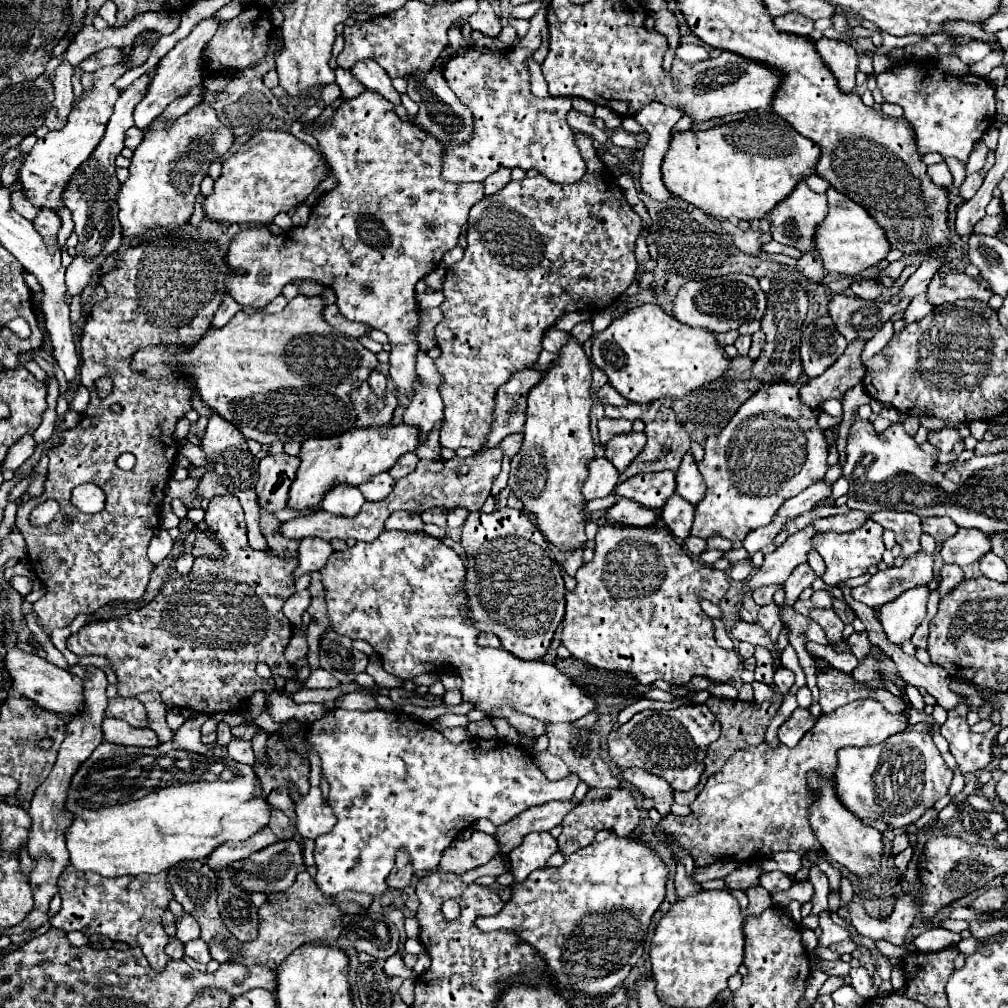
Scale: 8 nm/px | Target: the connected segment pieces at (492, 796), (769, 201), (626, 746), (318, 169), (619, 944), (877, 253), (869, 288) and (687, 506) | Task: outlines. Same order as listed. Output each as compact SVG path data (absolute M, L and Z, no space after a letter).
M384 709L326 711L322 719L310 725L304 737L304 745L316 751L322 761L322 775L330 783L330 807L338 817L334 829L328 835L320 835L316 839L314 849L318 869L316 883L328 897L342 891L358 891L380 897L388 891L386 877L392 871L394 857L400 847L414 855L412 861L416 871L434 869L440 863L444 849L476 819L486 817L494 825L502 825L528 807L554 799L570 799L576 785L580 783L576 775L550 781L532 761L528 751L500 739L470 739L462 745L454 745L440 731L432 729L432 725L414 721L404 713L392 713Z
M768 111L706 131L676 131L662 161L662 179L670 193L716 219L762 219L792 187L814 171L820 147L802 137L780 115Z
M680 705L668 711L646 709L608 735L610 759L620 767L640 767L660 775L676 791L690 791L704 771L706 749L720 737L720 723L706 705Z
M260 131L254 137L250 137L244 145L240 145L240 149L222 163L222 175L214 181L214 193L204 197L204 213L212 221L270 225L280 211L288 213L292 207L306 201L308 195L324 179L324 173L326 163L308 143L296 139L292 133L286 131Z
M600 831L588 847L576 851L574 855L568 855L568 857L566 857L566 863L564 863L562 867L558 867L558 869L556 869L556 867L538 869L538 871L534 871L524 883L512 885L512 897L510 897L510 901L504 905L504 909L502 909L500 913L492 915L492 917L480 917L480 919L476 919L476 927L478 927L480 931L498 931L498 929L506 929L506 931L512 931L512 933L520 935L520 939L528 941L528 943L544 957L544 961L546 961L546 965L548 965L552 977L556 979L556 983L558 983L564 991L570 991L570 993L584 993L584 995L590 995L590 997L606 997L606 995L610 995L610 993L628 977L628 973L636 967L638 959L642 957L644 939L646 939L646 933L648 933L648 925L650 925L652 915L656 913L656 909L660 907L660 903L662 903L662 899L664 899L666 881L668 881L668 869L666 869L666 865L662 863L662 859L660 859L646 843L642 843L642 841L638 841L638 839L630 839L630 837L618 839L612 831Z
M830 187L826 191L826 197L828 197L828 215L824 223L816 227L816 239L812 241L814 251L818 253L818 259L822 261L824 269L836 275L858 275L860 271L874 267L878 261L882 261L890 251L882 227L868 215L864 207L860 207L840 191Z
M862 279L862 281L854 281L850 285L850 291L860 297L860 299L878 299L880 297L880 285L876 279Z
M674 493L668 499L668 503L664 503L660 515L662 515L662 521L666 523L666 527L674 533L674 537L684 541L690 535L690 527L694 521L692 503L688 503L686 499L680 499L680 495Z

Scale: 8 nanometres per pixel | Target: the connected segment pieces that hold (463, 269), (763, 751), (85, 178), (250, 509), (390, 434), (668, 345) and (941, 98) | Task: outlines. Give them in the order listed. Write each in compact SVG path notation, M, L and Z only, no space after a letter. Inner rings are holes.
M576 133L576 147L580 149L584 161L586 161L586 181L574 183L574 185L560 185L560 183L552 183L548 179L544 179L542 175L538 177L524 177L522 181L510 181L506 187L502 187L496 195L484 197L480 199L472 209L470 209L470 217L468 217L468 247L464 249L464 257L450 265L444 277L444 285L442 285L442 293L444 293L444 303L440 305L444 319L436 325L436 343L440 349L440 357L434 359L436 369L442 375L442 383L440 383L440 395L444 399L444 425L440 429L440 445L448 447L448 449L460 449L460 447L470 447L474 451L482 451L482 445L486 441L486 435L490 431L490 423L492 423L492 411L494 411L494 393L496 389L508 381L508 377L522 369L528 367L528 363L534 363L538 359L538 353L542 351L542 335L548 327L554 325L554 321L568 311L590 311L590 313L598 313L606 307L610 307L614 301L618 301L618 297L628 289L628 285L634 281L636 271L638 271L638 263L634 259L634 247L636 247L636 239L642 227L640 217L636 215L636 211L632 211L632 207L628 205L628 201L622 195L622 189L616 185L616 179L610 177L606 165L600 161L594 143L588 135L584 133Z
M858 699L858 701L854 701L854 703L848 703L848 705L844 705L844 707L838 707L834 713L818 717L816 725L814 725L814 727L812 727L812 729L810 729L810 731L800 739L800 743L798 743L794 749L788 749L788 747L784 747L782 743L780 743L778 747L768 747L768 743L760 743L758 747L746 747L746 749L736 751L736 753L726 761L726 765L722 767L722 771L718 771L718 773L714 773L714 775L708 777L706 787L704 787L702 793L696 797L696 801L690 805L692 813L686 815L686 817L678 817L678 815L674 815L674 813L664 815L662 821L654 827L654 835L656 835L656 839L658 839L662 845L666 845L666 847L672 851L672 857L674 857L672 843L676 843L678 847L686 849L686 851L692 855L696 867L704 867L704 865L710 865L710 863L716 863L716 861L722 861L722 863L724 863L724 861L740 861L740 859L748 859L748 857L766 857L766 855L772 855L772 853L776 853L776 851L796 851L796 853L802 855L802 853L808 851L808 849L818 849L818 847L820 847L820 845L818 845L818 839L816 839L816 835L814 835L814 831L812 831L812 827L810 827L810 823L808 823L808 809L810 809L812 803L816 803L816 799L818 799L818 789L812 789L812 787L808 785L808 779L806 779L808 773L816 773L816 775L824 777L822 781L828 781L828 779L834 775L834 767L836 767L836 751L838 751L840 747L848 747L848 745L852 745L852 747L876 745L876 743L882 743L884 739L888 739L890 735L904 731L906 727L908 727L908 721L906 721L904 715L892 715L892 713L886 713L886 711L882 709L882 705L880 705L878 701L874 701L874 699Z
M140 77L126 91L120 93L102 141L98 143L94 153L86 159L86 163L72 175L72 179L68 183L68 191L64 193L64 203L72 213L74 231L78 235L76 257L66 269L66 287L68 287L66 297L70 297L70 299L76 295L82 295L84 287L92 281L94 273L104 263L106 255L114 253L120 247L122 233L120 233L120 223L116 219L116 215L118 215L116 195L120 191L120 181L116 179L116 173L114 173L114 169L116 169L114 159L124 149L124 131L134 125L134 119L132 119L134 107L144 97L146 89L148 89L148 79Z
M212 411L212 415L208 417L208 427L206 427L204 437L200 441L200 447L206 453L206 473L198 479L196 499L210 501L216 495L226 495L226 493L236 495L244 507L244 513L246 513L250 545L258 551L270 549L264 535L260 535L260 519L256 519L256 511L260 509L258 497L254 491L256 481L258 481L258 457L254 457L250 453L250 449L246 447L244 435L240 435L240 431L236 431L236 427L232 427L232 423L228 423L226 419L222 419L218 413Z
M388 425L380 429L352 429L344 435L324 437L324 439L308 439L300 449L300 469L290 487L290 499L286 503L288 509L298 513L316 513L316 507L322 503L324 495L336 485L352 485L358 487L366 479L376 477L378 473L390 471L396 459L408 451L414 451L418 445L418 429L408 425Z
M644 303L616 317L604 331L592 337L592 365L604 371L608 375L608 383L628 401L650 403L662 397L680 399L692 389L722 377L722 373L728 369L728 357L716 343L714 333L700 327L688 327L676 317L668 315L660 305Z
M902 59L888 71L876 77L878 89L886 103L896 103L904 109L904 117L914 127L916 145L922 153L942 153L968 161L976 141L982 139L990 121L996 117L996 89L980 75L954 77L938 69L934 61Z

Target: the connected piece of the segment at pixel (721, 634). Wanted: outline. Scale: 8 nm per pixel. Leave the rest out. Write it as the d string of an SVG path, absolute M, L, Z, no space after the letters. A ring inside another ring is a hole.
M712 619L714 622L714 627L715 627L715 637L718 645L724 649L733 649L734 644L733 641L731 640L730 636L726 632L724 628L724 624L722 621L718 619Z

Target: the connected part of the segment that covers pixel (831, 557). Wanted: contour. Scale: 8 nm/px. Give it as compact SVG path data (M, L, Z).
M868 519L864 521L862 527L856 531L842 534L821 534L817 533L812 539L812 547L822 555L826 563L826 573L824 573L824 583L826 585L836 585L840 579L848 577L858 577L868 571L870 565L877 565L882 561L882 555L886 551L882 540L883 527L880 527L876 521Z

